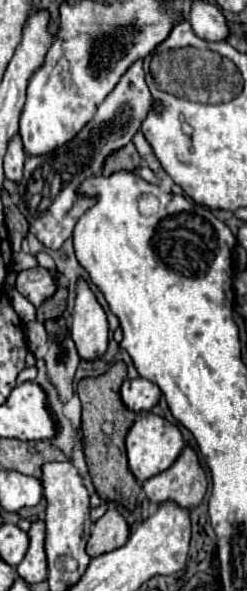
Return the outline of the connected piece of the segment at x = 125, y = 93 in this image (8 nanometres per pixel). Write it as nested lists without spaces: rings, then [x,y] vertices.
[[[139,60],[127,70],[115,90],[105,98],[105,102],[95,112],[95,118],[71,142],[41,156],[27,156],[23,178],[17,184],[21,198],[19,210],[47,248],[59,250],[61,244],[71,238],[79,216],[95,204],[95,196],[77,194],[81,182],[101,174],[105,160],[115,154],[115,150],[121,150],[133,142],[133,136],[141,130],[143,118],[147,118],[151,110],[159,110],[159,106],[161,104],[149,92],[143,62]]]

